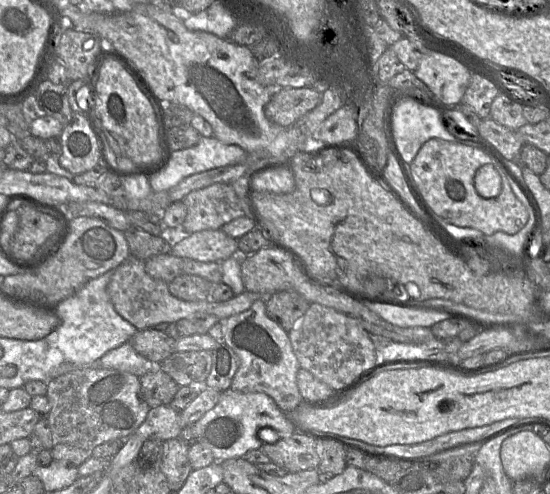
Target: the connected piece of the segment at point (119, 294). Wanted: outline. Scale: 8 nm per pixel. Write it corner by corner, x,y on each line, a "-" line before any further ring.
130,256
114,269
107,292
116,312
125,320
134,325
137,330
154,329
160,323
176,323
182,318
194,313
212,314
220,320
248,310
255,301
270,294
258,294
244,291
225,302
215,302
211,299
200,301
185,301
171,294
168,284
152,278
145,270
144,261

